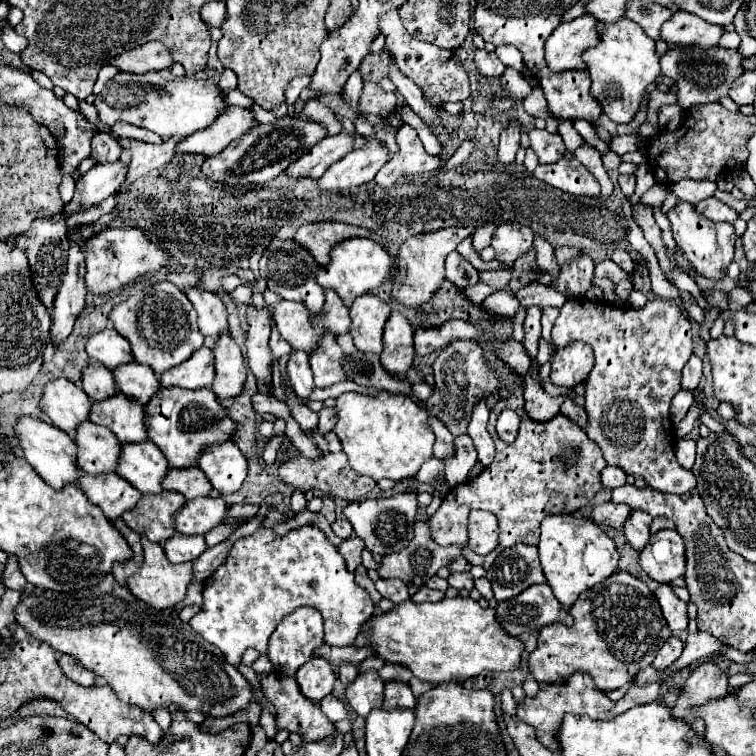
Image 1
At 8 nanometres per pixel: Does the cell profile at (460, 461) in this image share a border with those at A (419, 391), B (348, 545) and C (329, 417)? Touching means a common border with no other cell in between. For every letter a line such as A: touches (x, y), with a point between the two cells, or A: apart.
A: apart
B: apart
C: apart

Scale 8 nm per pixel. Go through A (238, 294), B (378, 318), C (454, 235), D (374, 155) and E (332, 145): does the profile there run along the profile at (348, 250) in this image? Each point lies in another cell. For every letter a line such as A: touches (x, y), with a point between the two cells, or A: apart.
A: apart
B: touches (360, 296)
C: touches (397, 265)
D: apart
E: apart

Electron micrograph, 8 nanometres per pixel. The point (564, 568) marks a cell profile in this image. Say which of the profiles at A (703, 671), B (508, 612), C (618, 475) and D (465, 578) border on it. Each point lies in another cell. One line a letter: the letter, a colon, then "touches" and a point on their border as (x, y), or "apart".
A: apart
B: touches (557, 597)
C: apart
D: apart

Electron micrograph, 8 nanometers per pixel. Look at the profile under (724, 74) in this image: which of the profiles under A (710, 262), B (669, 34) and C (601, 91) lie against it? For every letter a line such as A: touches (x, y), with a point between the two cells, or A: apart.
A: apart
B: touches (692, 46)
C: touches (660, 66)

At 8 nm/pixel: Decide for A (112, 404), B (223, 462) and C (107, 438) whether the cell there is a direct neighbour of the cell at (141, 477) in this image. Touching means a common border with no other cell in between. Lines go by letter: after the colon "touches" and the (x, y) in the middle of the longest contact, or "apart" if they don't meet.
A: touches (135, 443)
B: apart
C: touches (118, 458)

